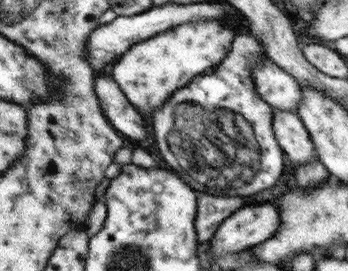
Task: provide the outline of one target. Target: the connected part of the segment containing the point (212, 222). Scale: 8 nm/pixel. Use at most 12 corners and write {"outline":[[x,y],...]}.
{"outline":[[198,192],[195,230],[203,247],[227,217],[242,197]]}

